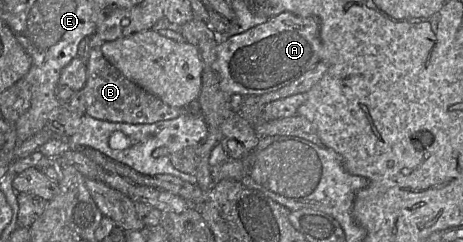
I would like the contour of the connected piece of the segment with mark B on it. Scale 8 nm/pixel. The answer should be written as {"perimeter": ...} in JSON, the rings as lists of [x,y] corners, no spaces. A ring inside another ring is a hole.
{"perimeter":[[[94,33],[88,38],[90,50],[87,61],[87,82],[84,87],[86,114],[95,119],[111,122],[152,124],[158,121],[177,118],[189,109],[171,107],[127,79],[104,57],[101,50],[104,41],[101,37]]]}

